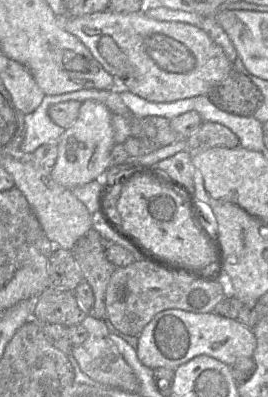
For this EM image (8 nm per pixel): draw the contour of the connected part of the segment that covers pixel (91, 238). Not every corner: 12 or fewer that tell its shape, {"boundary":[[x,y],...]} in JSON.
{"boundary":[[91,228],[71,253],[94,294],[87,315],[106,322],[105,292],[116,267]]}

